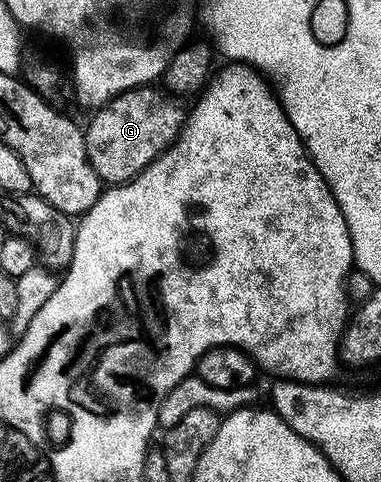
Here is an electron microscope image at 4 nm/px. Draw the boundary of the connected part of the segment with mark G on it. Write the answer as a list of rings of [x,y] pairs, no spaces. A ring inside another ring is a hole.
[[[141,87],[110,98],[89,116],[88,125],[83,126],[86,155],[105,186],[132,181],[174,144],[186,120],[186,109],[179,104],[183,105],[163,88]]]

